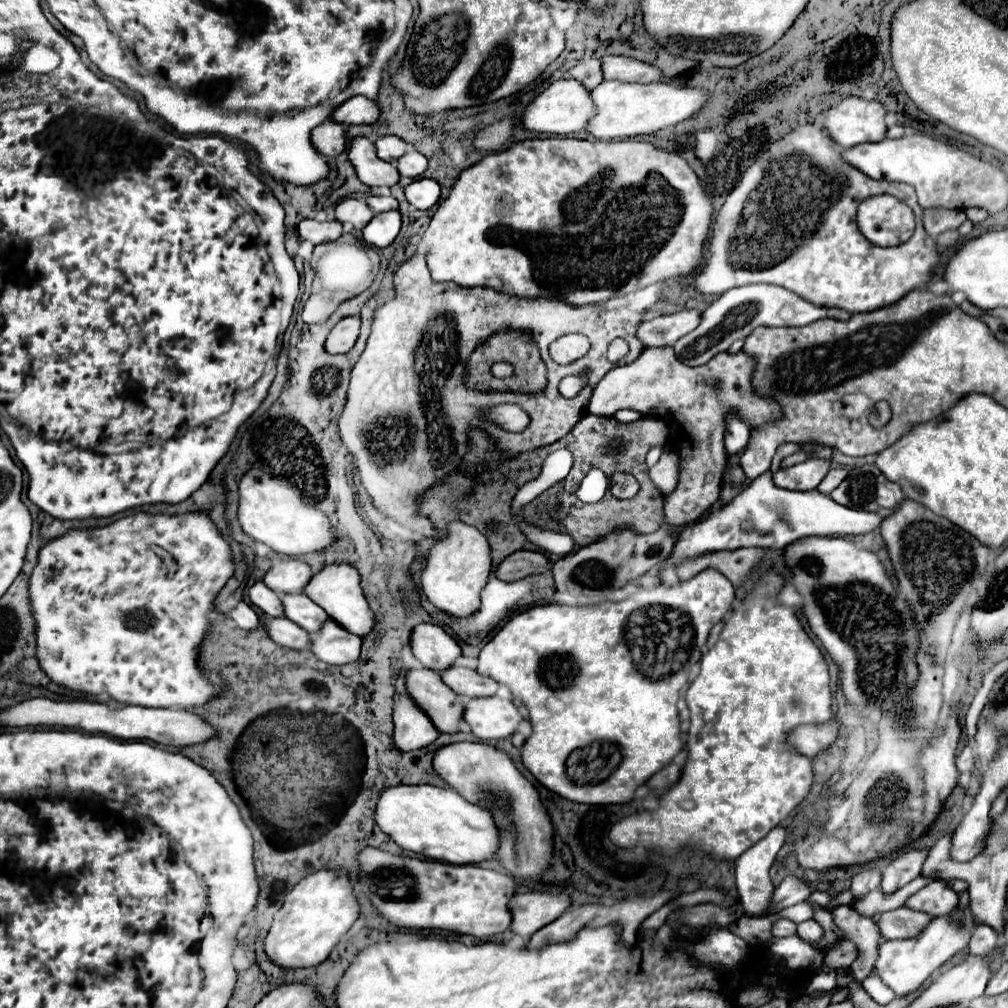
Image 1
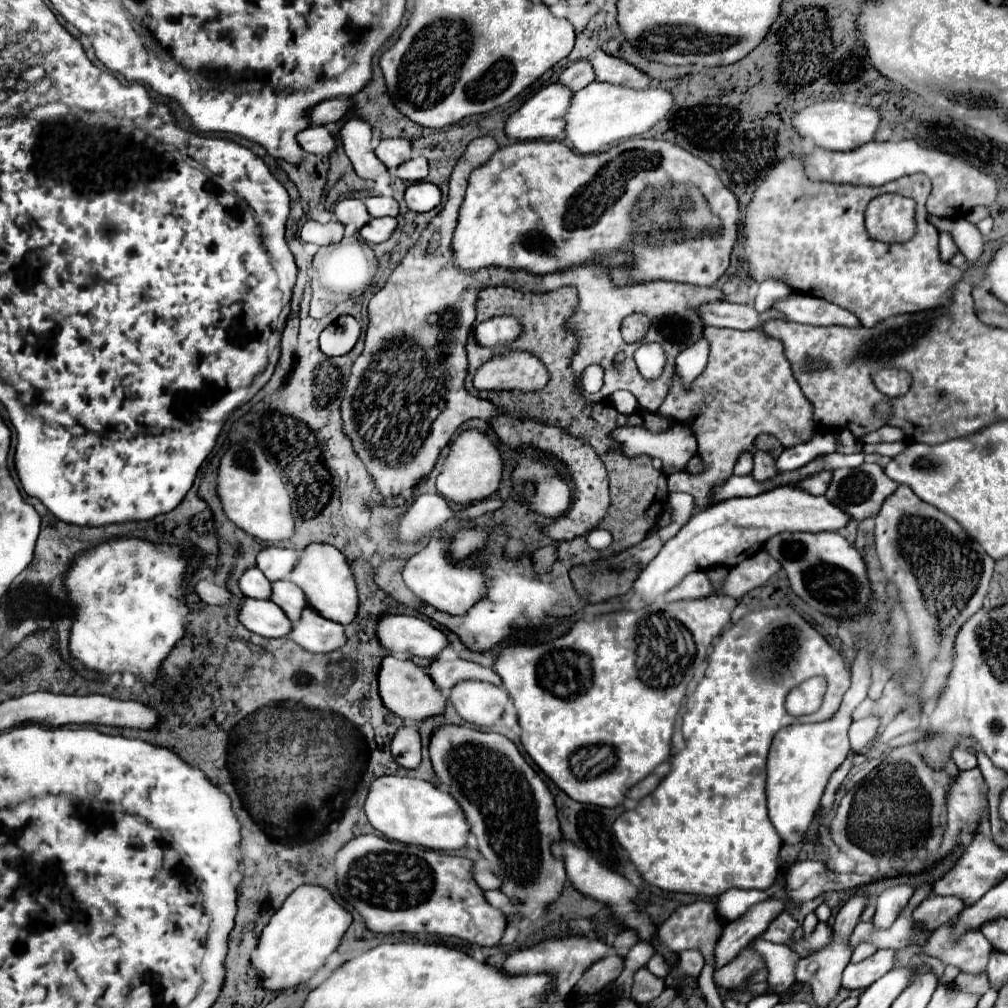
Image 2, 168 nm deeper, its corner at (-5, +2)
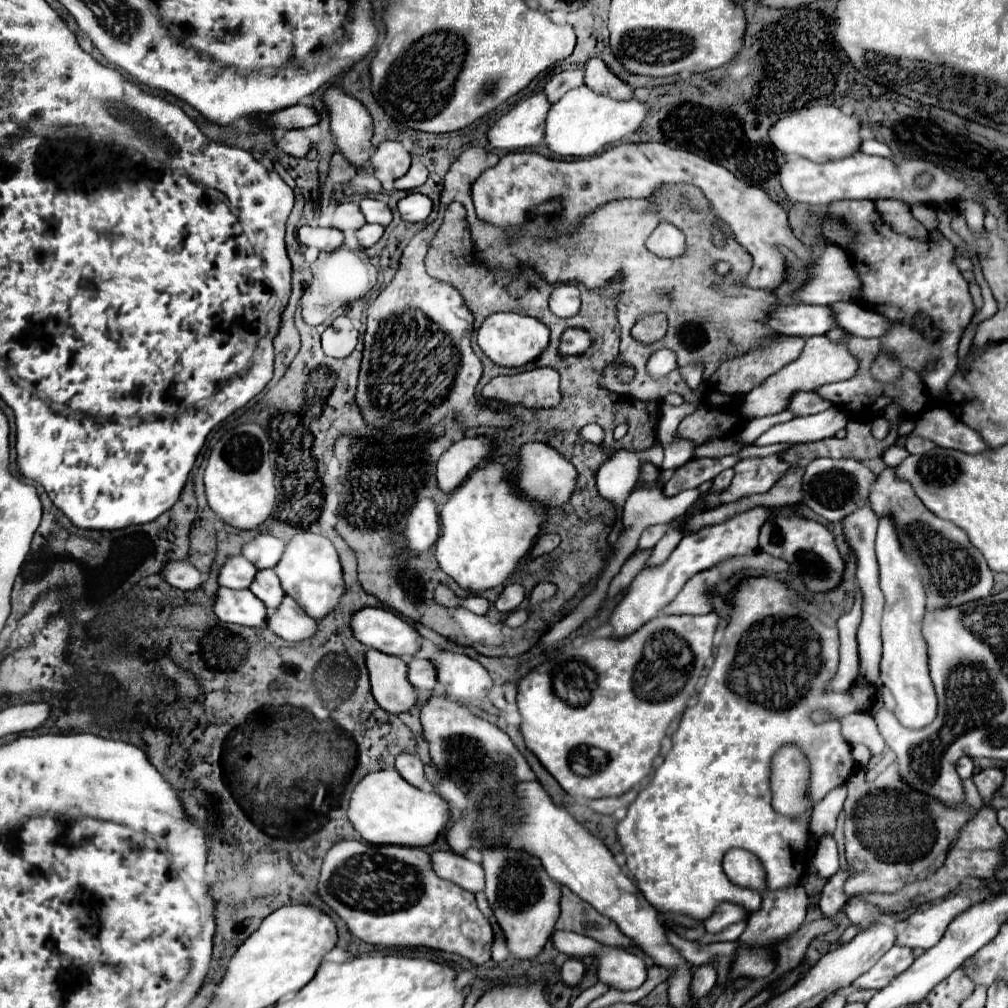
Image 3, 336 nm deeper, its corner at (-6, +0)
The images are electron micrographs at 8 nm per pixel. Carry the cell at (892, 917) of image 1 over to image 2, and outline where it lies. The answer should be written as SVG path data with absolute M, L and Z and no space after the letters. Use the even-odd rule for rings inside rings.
M934 895L934 897L924 899L912 917L916 919L916 923L922 923L924 929L934 931L936 927L940 927L940 925L948 923L952 917L956 917L958 911L962 911L962 909L964 909L964 903L958 899Z

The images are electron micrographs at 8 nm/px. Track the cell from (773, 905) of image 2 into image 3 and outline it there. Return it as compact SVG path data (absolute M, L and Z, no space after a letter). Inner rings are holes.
M713 961L697 967L695 975L693 975L693 983L691 983L691 987L693 987L691 997L695 997L695 1001L705 997L713 989L715 981L717 981L717 969L715 969Z

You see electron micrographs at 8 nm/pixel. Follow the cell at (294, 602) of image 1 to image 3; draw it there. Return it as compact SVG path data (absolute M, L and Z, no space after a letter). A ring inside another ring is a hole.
M271 569L257 573L257 577L251 585L251 591L255 593L255 597L259 597L267 605L267 609L277 609L281 605L283 597L287 595L281 587L279 577Z

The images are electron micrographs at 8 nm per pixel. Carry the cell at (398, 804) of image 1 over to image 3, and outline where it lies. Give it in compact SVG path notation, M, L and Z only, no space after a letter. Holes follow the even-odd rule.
M383 769L363 777L363 781L353 789L347 815L363 841L371 841L375 845L433 845L451 823L451 809L443 797L409 785L395 769Z

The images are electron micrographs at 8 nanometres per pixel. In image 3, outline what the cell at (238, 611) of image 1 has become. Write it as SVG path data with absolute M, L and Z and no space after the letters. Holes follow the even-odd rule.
M183 561L181 563L167 563L163 573L165 573L165 579L181 591L197 591L203 585L201 573L193 565L183 563Z

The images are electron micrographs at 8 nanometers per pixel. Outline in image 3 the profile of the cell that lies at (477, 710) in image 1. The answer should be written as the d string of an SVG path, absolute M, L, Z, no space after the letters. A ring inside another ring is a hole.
M449 651L435 653L431 661L437 665L437 679L449 697L461 703L483 703L489 697L493 681L477 661Z

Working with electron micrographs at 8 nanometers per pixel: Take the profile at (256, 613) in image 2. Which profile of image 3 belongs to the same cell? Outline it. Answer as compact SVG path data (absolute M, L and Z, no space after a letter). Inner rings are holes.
M221 587L215 601L215 613L225 623L245 627L267 627L267 607L251 591L231 591Z

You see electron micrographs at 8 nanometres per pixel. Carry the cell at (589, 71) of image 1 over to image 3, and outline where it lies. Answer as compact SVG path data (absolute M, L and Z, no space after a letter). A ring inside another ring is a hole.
M571 69L571 71L561 71L551 77L551 81L545 85L545 95L549 97L551 103L557 103L569 89L575 89L583 85L585 71L583 69Z

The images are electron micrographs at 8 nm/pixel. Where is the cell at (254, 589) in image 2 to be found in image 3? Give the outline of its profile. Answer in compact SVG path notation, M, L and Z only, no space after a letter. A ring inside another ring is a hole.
M237 555L223 565L219 573L219 585L229 589L249 589L255 575L257 575L255 565L251 565L251 561L247 561L245 557Z

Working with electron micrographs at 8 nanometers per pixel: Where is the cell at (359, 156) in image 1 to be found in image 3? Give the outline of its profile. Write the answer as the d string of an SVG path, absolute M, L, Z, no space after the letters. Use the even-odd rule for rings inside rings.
M329 87L325 91L325 105L329 109L329 117L331 117L331 133L335 137L337 147L343 151L345 159L353 165L353 167L363 167L365 161L369 159L367 151L371 149L371 137L373 137L373 121L371 115L367 113L367 109L353 97L345 95L339 87Z

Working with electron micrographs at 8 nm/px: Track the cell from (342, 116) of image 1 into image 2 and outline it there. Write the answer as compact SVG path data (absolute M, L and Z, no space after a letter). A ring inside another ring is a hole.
M326 99L318 105L314 105L306 117L308 117L310 125L326 125L326 123L342 119L348 109L352 109L352 105L346 99Z

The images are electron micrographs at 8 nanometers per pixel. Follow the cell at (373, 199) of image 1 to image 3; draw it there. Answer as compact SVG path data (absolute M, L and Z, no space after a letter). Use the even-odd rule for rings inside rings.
M363 199L361 203L361 211L367 219L367 223L381 223L381 225L389 225L393 219L391 209L387 207L387 203L379 201L379 199Z

